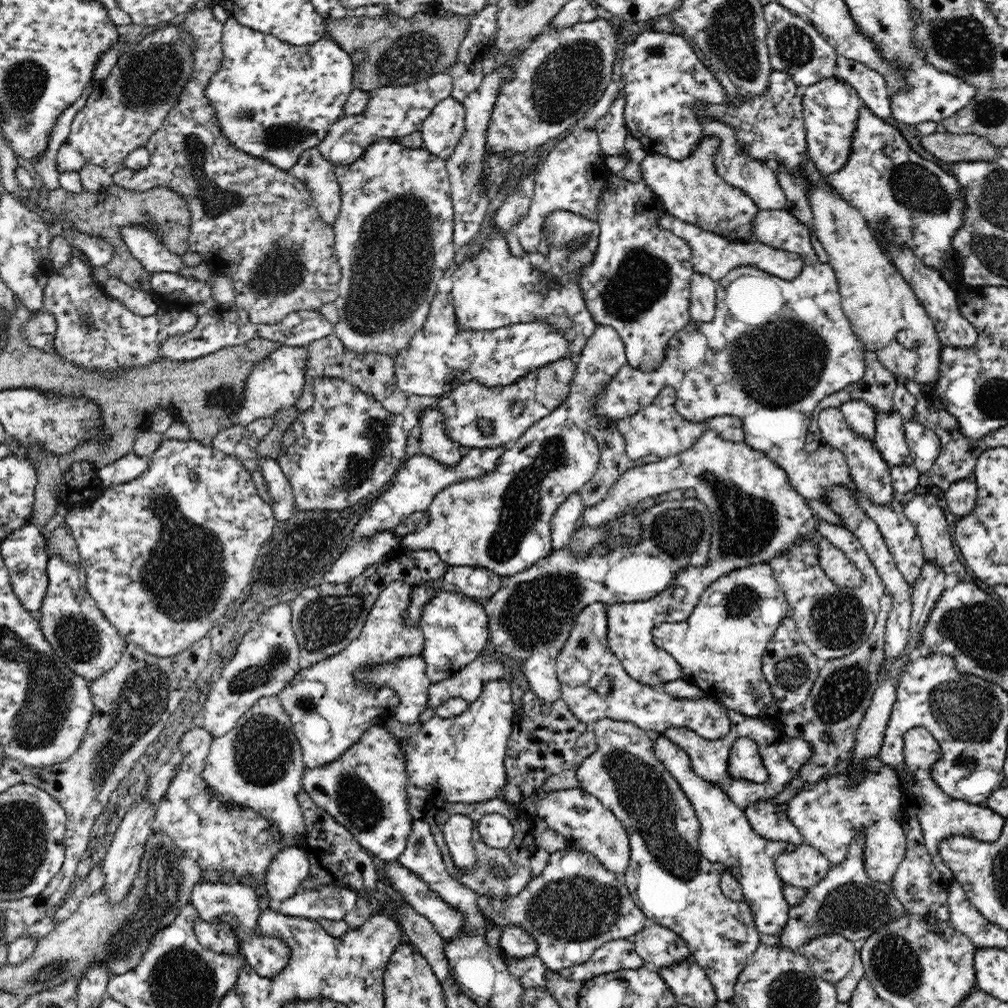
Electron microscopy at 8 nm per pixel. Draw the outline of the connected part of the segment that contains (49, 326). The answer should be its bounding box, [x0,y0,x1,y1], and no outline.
[23,312,56,353]

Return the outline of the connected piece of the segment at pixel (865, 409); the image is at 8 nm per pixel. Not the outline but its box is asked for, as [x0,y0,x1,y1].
[839,399,876,442]

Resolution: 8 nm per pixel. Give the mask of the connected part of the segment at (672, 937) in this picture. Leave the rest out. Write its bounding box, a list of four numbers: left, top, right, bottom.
[630,923,692,968]

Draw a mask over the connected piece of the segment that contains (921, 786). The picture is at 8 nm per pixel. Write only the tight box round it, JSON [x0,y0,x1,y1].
[900,727,1006,881]

